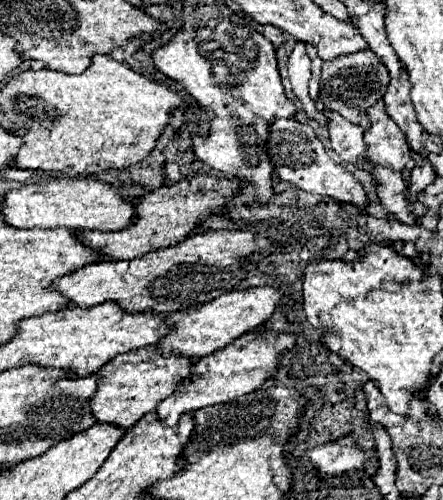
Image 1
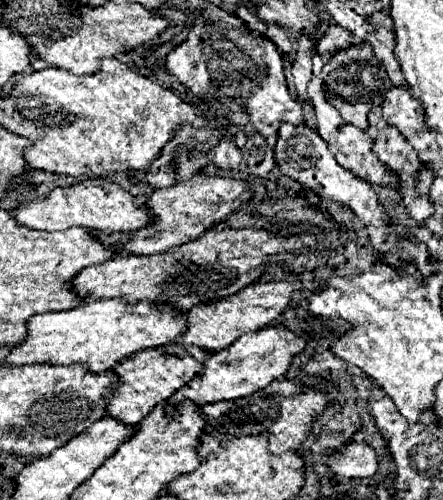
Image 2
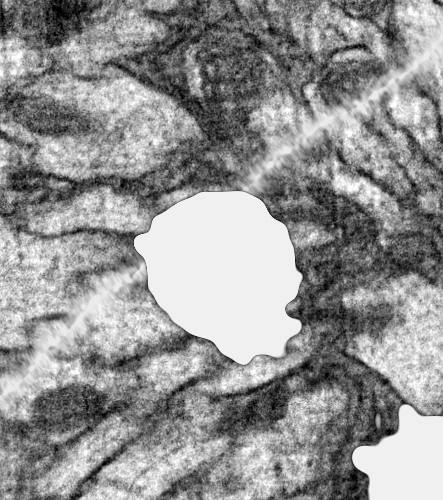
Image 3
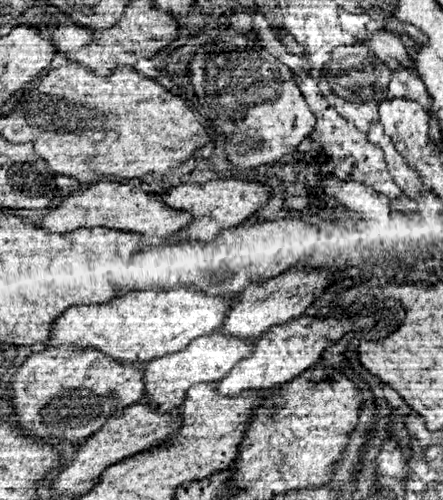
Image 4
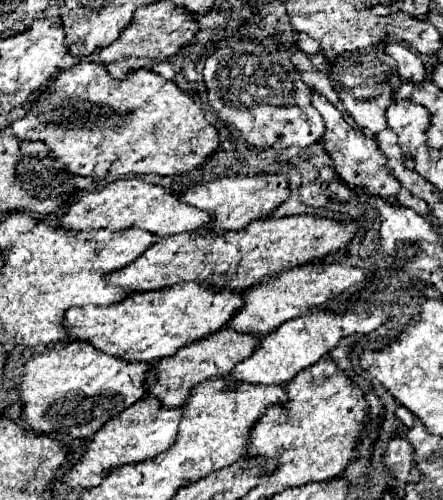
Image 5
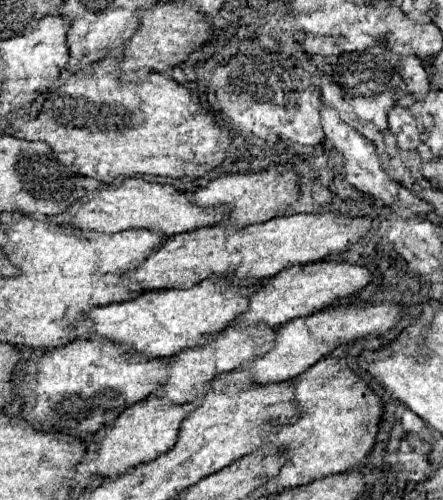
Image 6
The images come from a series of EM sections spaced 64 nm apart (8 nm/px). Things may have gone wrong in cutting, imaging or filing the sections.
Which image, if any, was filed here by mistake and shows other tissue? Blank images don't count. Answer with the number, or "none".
none

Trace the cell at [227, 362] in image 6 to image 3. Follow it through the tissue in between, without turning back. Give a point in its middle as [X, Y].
[161, 373]

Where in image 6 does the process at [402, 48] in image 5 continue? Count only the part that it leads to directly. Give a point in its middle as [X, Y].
[416, 78]

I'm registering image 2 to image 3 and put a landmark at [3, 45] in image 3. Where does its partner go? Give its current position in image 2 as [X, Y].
[8, 41]

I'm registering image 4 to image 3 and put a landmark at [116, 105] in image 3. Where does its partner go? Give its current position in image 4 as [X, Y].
[115, 102]

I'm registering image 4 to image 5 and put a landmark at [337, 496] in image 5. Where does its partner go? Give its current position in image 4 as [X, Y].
[343, 495]

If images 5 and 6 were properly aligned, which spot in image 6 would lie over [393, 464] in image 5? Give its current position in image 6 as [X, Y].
[393, 464]

